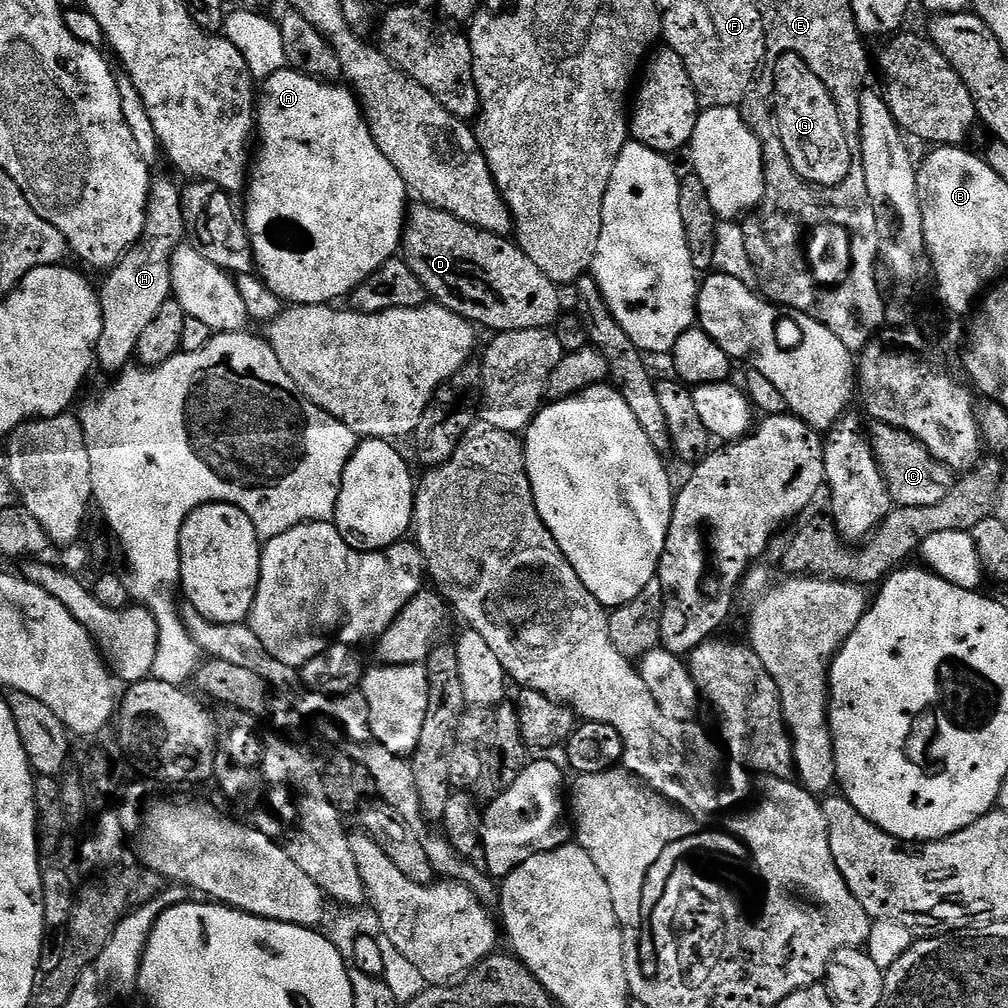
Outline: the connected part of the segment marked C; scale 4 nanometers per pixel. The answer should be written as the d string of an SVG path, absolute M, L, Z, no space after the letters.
M881 420L869 423L866 435L876 455L876 461L880 463L880 469L884 471L884 477L888 480L888 489L893 505L897 508L906 506L934 506L934 502L942 502L946 494L950 494L954 483L954 473L918 438L914 438L906 430L898 430L898 426L890 426Z

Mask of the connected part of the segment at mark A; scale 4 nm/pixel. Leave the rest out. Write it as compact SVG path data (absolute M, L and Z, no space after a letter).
M287 66L276 72L271 78L263 81L262 91L258 96L258 111L256 113L255 127L258 129L258 140L260 136L260 157L255 157L254 163L250 168L250 179L246 184L246 197L248 196L248 209L243 209L242 215L244 218L244 225L248 228L248 237L252 243L252 258L254 261L255 271L258 273L265 286L273 292L274 295L279 296L281 301L287 302L292 306L299 306L301 304L327 304L331 305L336 302L339 296L347 297L358 285L366 278L370 278L370 274L374 274L381 268L386 261L393 259L401 251L402 241L404 238L404 217L410 207L410 193L406 182L402 182L402 174L398 174L398 170L394 170L394 166L390 166L390 158L386 158L386 154L382 154L382 150L378 150L378 142L374 142L374 138L368 129L368 123L364 120L364 113L360 106L360 101L356 99L355 92L347 86L341 86L336 82L325 82L323 80L315 80L313 76L307 76L304 72L296 72L294 69Z

